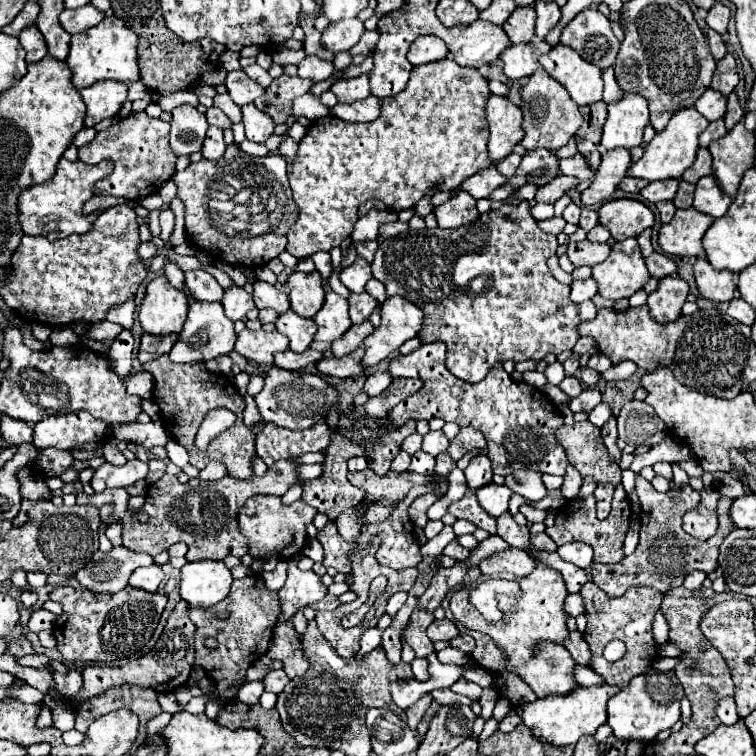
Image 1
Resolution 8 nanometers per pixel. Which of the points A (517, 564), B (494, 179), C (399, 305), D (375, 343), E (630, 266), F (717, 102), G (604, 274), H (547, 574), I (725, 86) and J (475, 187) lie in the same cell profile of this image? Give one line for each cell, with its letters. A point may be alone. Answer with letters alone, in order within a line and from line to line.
A
B J
C D
E G
F
H
I

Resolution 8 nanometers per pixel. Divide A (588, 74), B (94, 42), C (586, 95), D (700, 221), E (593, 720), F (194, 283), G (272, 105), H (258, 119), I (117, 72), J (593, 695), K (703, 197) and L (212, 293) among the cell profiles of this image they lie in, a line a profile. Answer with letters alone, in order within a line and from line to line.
A C
B I
D
E J
F L
G
H
K

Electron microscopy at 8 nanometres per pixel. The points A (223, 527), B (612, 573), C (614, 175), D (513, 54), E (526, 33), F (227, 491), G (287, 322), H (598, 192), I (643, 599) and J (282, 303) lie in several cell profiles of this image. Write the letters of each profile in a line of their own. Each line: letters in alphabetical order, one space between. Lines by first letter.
A F
B
C H
D
E
G
I
J

